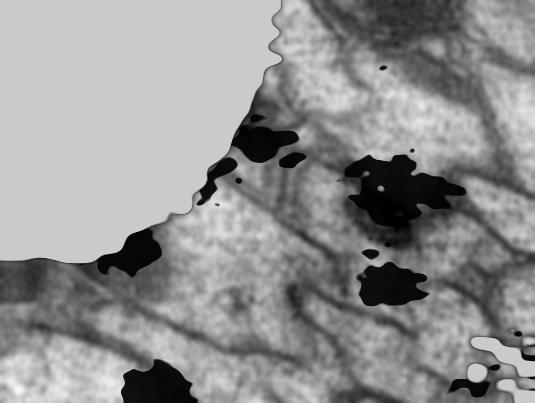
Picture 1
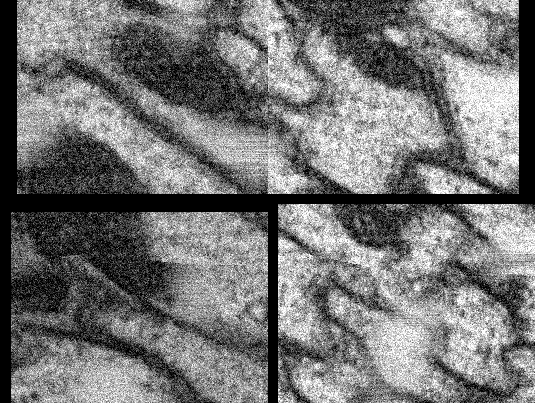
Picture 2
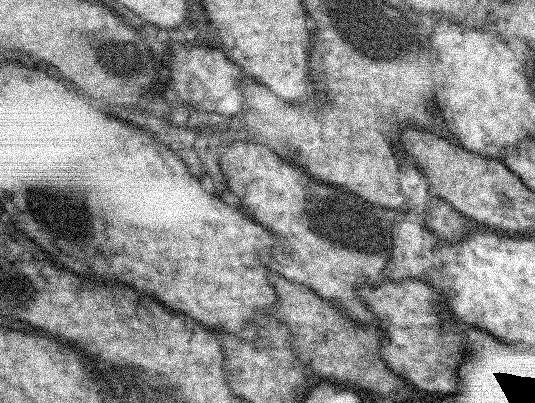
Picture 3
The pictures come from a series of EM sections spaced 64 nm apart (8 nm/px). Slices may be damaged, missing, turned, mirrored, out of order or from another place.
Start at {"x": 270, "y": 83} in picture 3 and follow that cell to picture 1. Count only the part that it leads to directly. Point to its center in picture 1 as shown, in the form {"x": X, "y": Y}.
{"x": 317, "y": 82}

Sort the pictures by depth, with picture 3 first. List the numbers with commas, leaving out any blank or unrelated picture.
3, 2, 1

